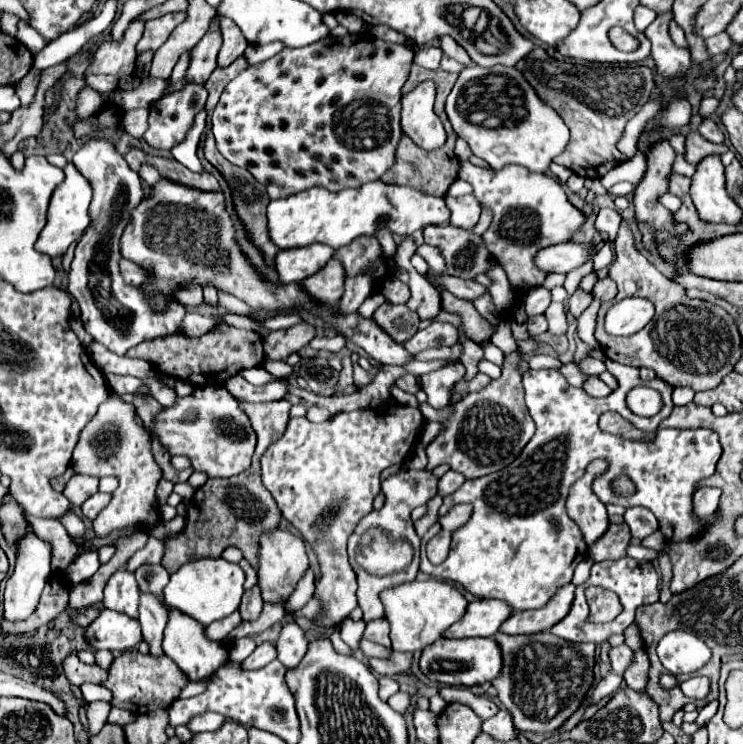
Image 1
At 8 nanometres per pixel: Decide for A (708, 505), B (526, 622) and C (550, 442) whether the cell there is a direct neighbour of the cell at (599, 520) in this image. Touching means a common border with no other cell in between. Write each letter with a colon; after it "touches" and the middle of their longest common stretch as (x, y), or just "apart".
A: apart
B: apart
C: touches (578, 527)

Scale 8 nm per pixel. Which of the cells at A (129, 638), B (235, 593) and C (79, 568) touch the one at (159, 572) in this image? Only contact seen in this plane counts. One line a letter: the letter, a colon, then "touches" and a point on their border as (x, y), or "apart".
A: apart
B: touches (165, 585)
C: apart

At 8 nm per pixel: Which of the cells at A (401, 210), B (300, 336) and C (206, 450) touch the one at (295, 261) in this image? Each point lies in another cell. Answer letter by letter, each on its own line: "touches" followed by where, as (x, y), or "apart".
A: touches (308, 245)
B: apart
C: apart

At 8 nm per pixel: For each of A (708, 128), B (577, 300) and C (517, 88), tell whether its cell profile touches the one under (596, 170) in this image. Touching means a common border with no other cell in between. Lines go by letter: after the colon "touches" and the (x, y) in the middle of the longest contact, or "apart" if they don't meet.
A: apart
B: apart
C: touches (549, 106)

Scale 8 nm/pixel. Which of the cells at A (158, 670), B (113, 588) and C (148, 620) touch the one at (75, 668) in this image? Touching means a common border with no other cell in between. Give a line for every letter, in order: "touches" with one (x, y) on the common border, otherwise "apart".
A: touches (107, 678)
B: apart
C: apart

